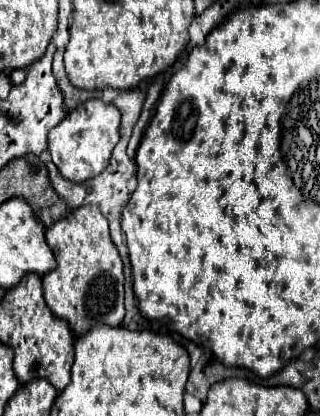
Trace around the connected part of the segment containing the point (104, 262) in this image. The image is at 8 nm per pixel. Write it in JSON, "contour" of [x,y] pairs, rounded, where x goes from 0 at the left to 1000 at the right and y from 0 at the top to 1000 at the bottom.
{"contour":[[[306,493],[225,502],[206,526],[144,550],[144,579],[175,618],[175,647],[131,666],[138,719],[156,748],[206,767],[238,810],[294,781],[375,781],[388,762],[381,623],[350,589],[338,531]]]}

